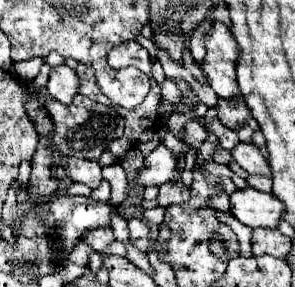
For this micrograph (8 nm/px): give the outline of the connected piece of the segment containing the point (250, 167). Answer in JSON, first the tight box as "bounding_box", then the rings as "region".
{"bounding_box":[234,142,270,176],"region":[[[240,142],[234,150],[234,160],[248,172],[248,174],[258,174],[258,176],[270,176],[270,164],[268,160],[260,154],[256,144],[244,144]]]}

